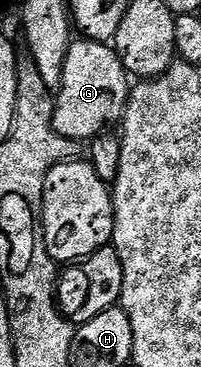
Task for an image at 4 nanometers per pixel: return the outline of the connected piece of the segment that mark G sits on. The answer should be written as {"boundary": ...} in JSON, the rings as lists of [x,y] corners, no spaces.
{"boundary":[[[80,37],[72,41],[64,60],[64,71],[61,72],[61,82],[55,94],[55,111],[51,124],[62,138],[72,138],[80,144],[92,138],[98,138],[111,125],[122,123],[123,113],[127,111],[127,96],[129,93],[129,75],[121,64],[117,52],[106,42],[95,42],[92,38]]]}

